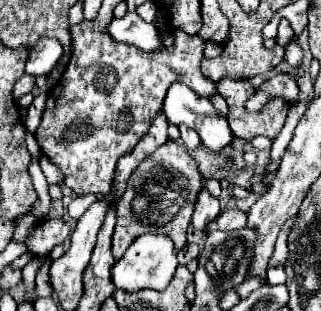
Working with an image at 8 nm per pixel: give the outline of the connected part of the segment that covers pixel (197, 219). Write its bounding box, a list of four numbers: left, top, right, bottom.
[191,191,219,231]

